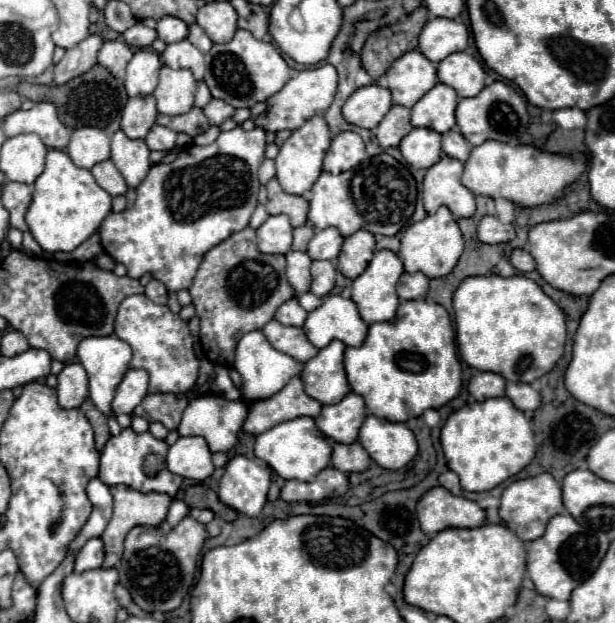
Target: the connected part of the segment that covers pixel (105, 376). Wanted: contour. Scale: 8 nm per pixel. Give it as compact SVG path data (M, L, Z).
M116 335L90 337L78 345L78 359L84 365L88 379L90 379L90 399L94 401L98 411L102 411L106 417L116 417L116 413L112 413L112 399L114 399L118 383L122 381L124 373L128 371L128 365L132 359L130 345L124 343L122 339L118 339Z

